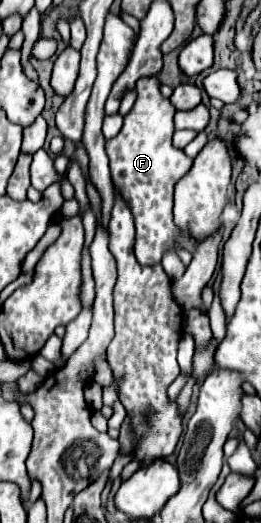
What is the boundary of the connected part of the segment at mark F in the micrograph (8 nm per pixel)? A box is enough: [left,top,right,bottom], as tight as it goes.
[105,77,197,265]

